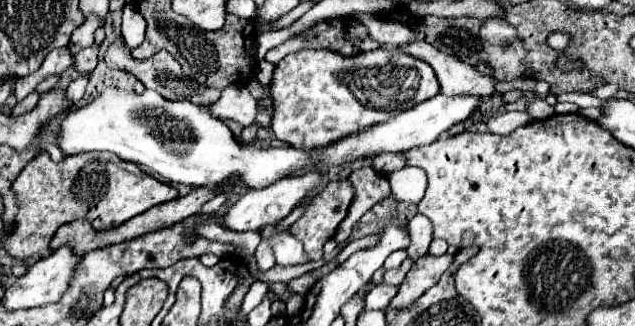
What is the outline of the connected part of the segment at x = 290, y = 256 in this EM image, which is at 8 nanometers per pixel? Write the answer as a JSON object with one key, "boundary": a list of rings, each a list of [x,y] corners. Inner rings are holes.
{"boundary":[[[265,227],[261,235],[271,237],[273,253],[279,265],[301,265],[311,261],[309,255],[305,253],[301,241],[297,241],[291,233],[277,233],[275,227]]]}

